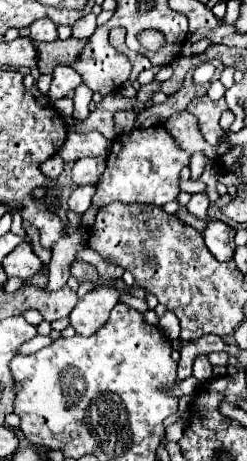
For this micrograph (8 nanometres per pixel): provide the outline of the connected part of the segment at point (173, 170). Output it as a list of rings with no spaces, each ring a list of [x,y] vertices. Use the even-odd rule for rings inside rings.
[[[161,125],[149,127],[149,129],[133,129],[127,135],[119,135],[113,141],[113,155],[107,157],[107,167],[97,183],[97,193],[93,197],[93,205],[105,207],[113,201],[121,203],[149,203],[163,207],[169,201],[177,199],[179,193],[179,173],[185,165],[189,165],[189,157],[177,149],[177,143]],[[137,167],[139,167],[139,183],[137,179]],[[139,187],[139,197],[135,195],[135,189]]]

